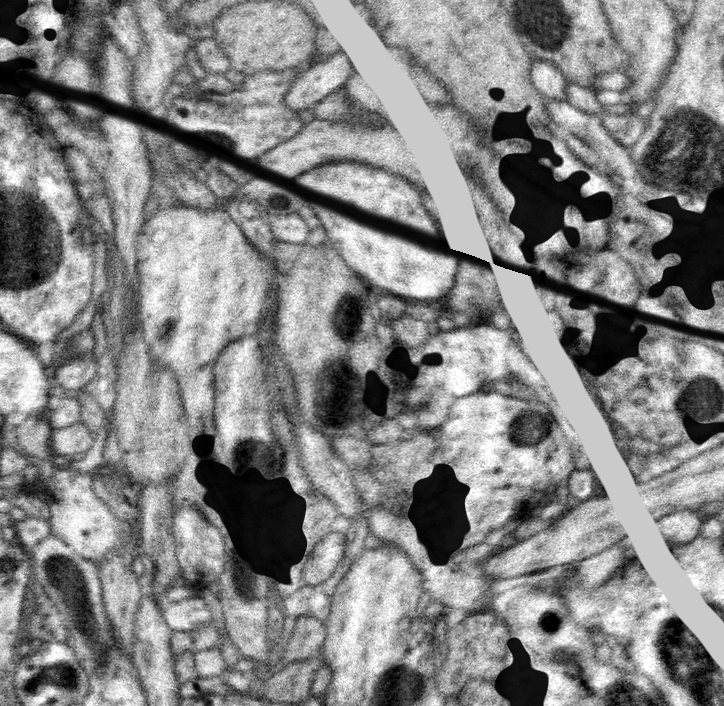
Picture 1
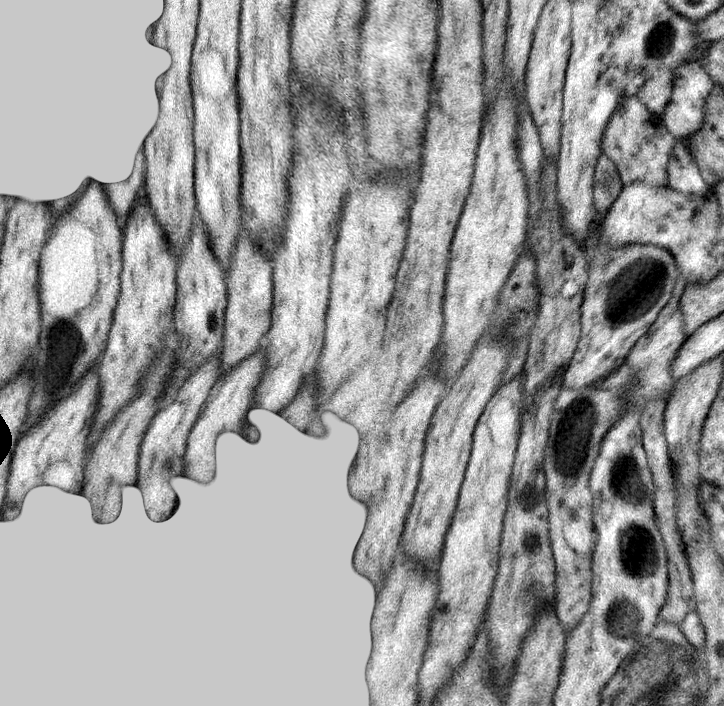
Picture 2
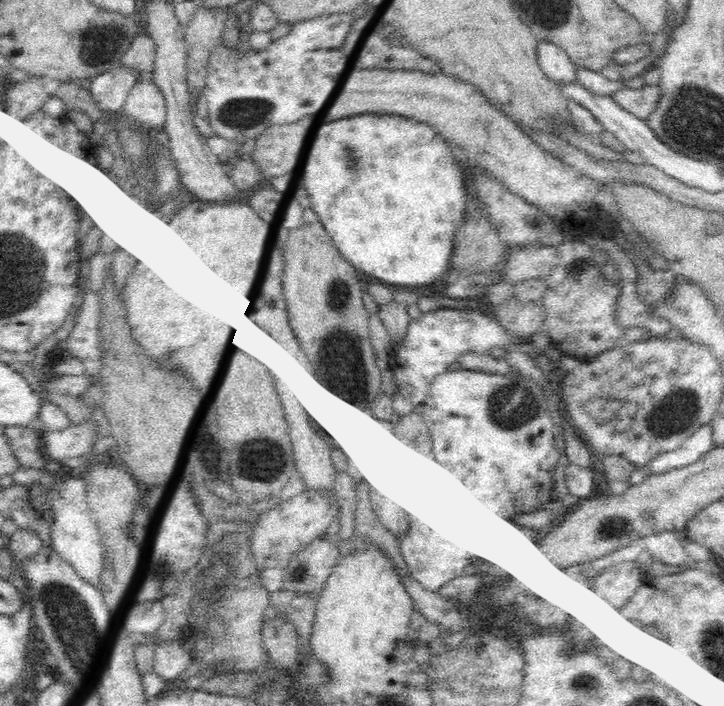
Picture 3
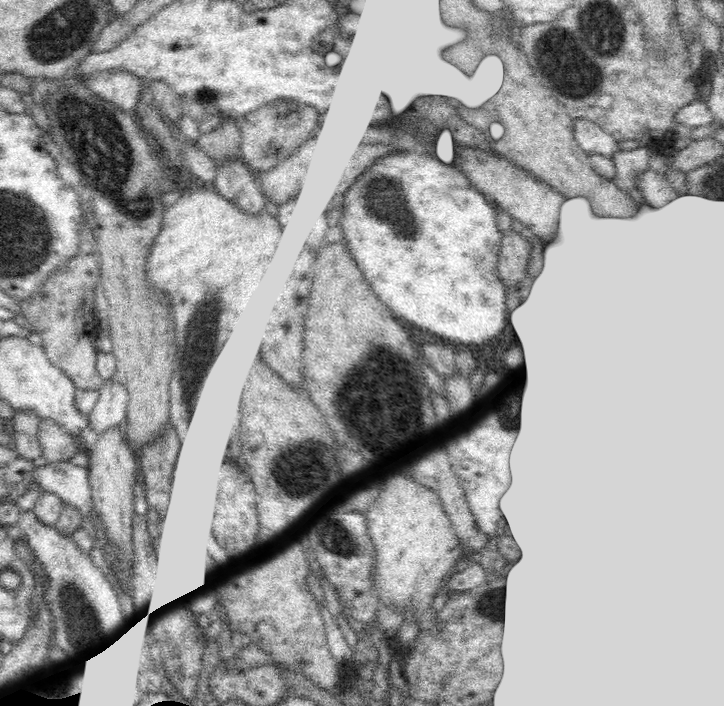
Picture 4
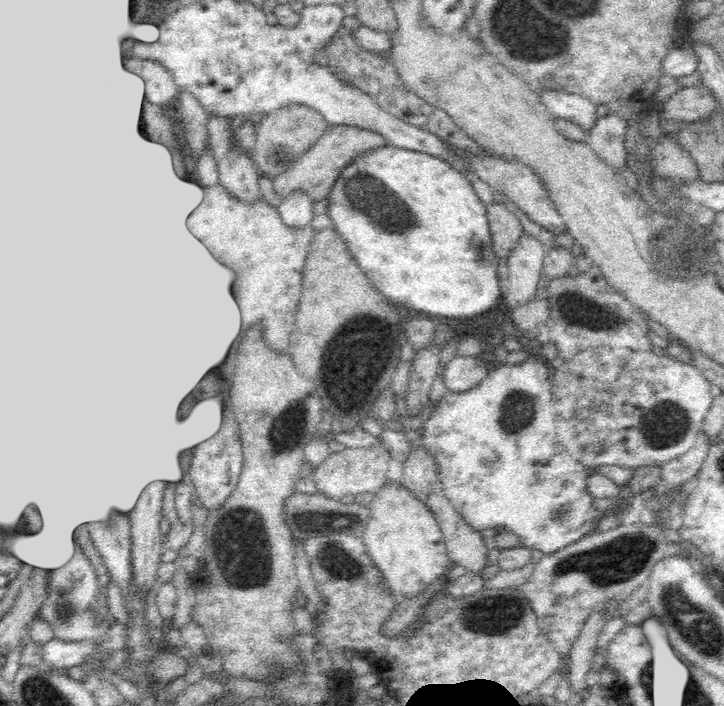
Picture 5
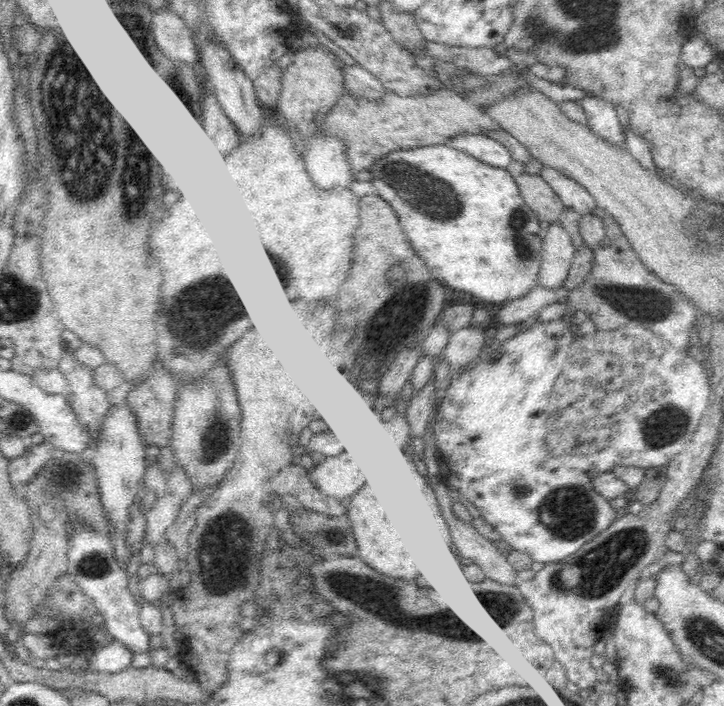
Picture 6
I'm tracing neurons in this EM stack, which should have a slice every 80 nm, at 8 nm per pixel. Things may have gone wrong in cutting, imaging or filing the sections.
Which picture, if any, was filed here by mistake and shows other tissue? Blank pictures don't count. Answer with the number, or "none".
2

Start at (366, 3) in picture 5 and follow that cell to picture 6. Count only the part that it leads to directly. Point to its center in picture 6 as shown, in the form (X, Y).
(403, 29)

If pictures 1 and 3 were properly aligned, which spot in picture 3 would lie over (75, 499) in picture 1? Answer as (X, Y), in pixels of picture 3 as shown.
(69, 517)

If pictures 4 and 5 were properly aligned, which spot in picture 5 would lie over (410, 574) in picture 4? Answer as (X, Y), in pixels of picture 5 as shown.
(402, 591)

